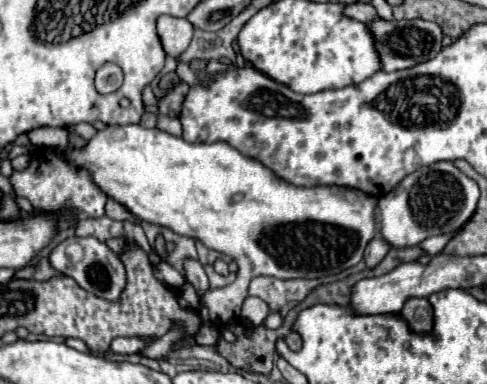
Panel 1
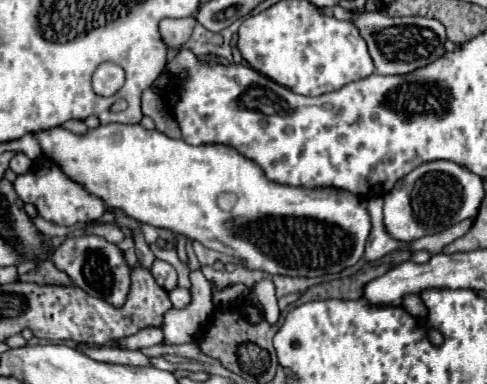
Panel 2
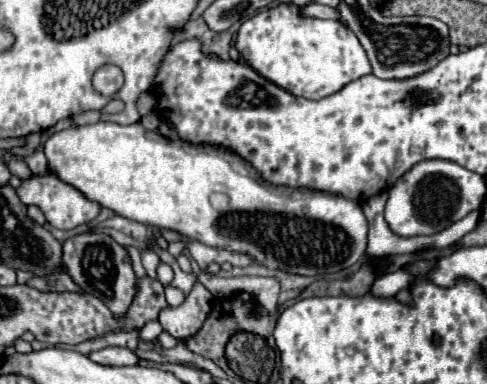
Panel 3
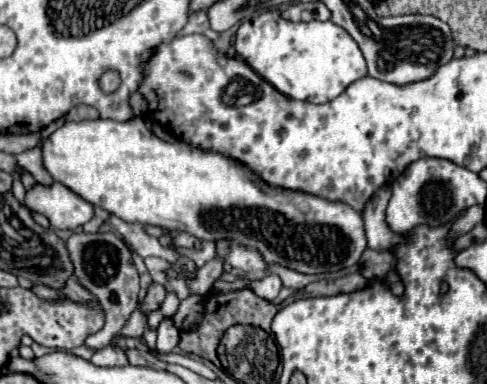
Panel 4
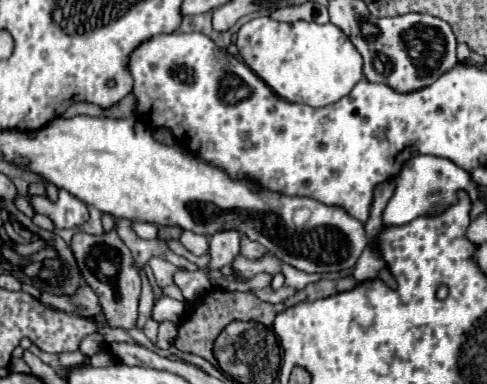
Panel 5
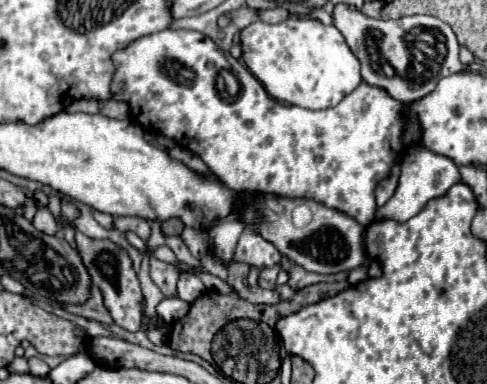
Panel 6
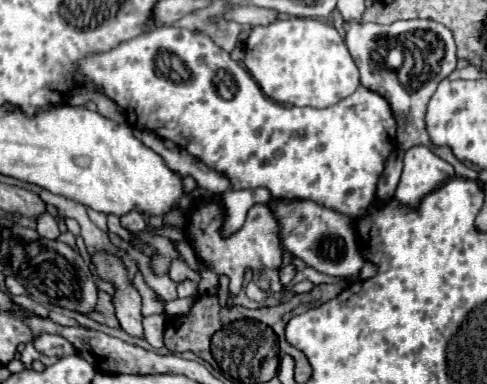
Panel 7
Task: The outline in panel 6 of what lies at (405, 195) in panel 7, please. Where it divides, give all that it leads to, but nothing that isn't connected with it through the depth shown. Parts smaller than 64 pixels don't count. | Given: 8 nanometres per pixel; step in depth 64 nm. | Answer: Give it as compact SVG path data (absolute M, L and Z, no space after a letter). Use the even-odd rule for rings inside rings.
M420 146L416 150L408 150L402 164L400 164L400 182L398 188L394 192L394 196L376 212L378 220L396 220L396 222L406 222L412 216L416 216L430 200L446 196L448 190L462 182L458 166L446 158L446 156L438 156L434 152L422 150Z

